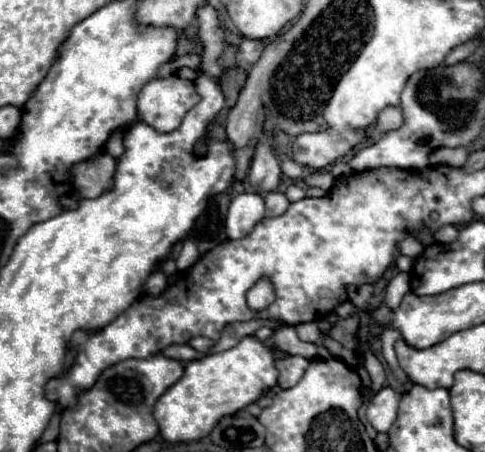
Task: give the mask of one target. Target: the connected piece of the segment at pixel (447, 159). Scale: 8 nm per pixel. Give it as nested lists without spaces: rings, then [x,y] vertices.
[[[435,149],[435,153],[431,153],[429,157],[431,165],[453,165],[453,167],[461,167],[465,159],[467,159],[465,149]]]

